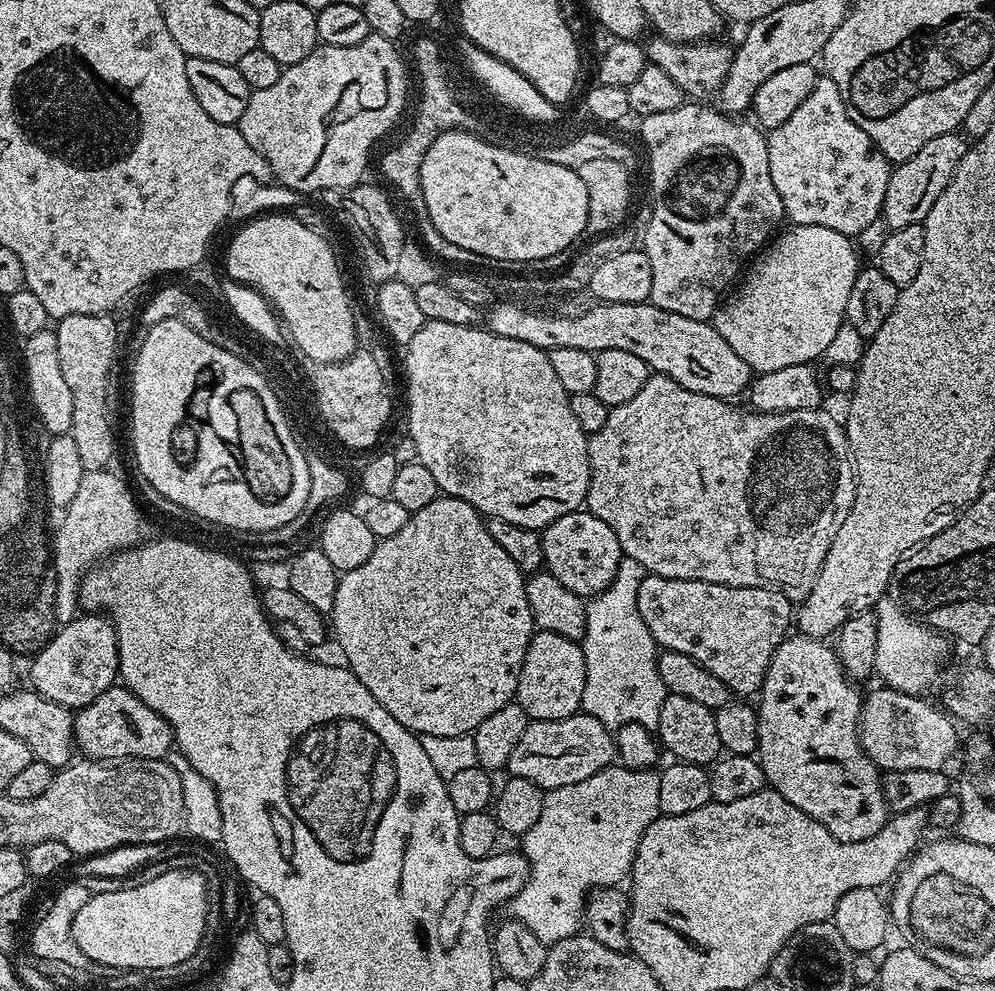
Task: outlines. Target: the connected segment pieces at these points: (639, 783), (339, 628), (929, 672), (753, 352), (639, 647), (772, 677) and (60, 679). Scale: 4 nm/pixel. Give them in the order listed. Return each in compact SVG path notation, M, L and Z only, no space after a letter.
M613 766L611 768L603 768L598 774L594 774L590 778L586 778L586 782L574 782L574 786L562 786L561 788L553 788L545 795L544 805L542 806L542 818L538 818L538 822L534 822L534 826L530 826L530 830L522 838L522 851L529 864L532 865L526 886L522 886L522 890L510 902L511 919L521 920L530 930L534 930L534 934L538 934L538 938L546 945L553 945L559 940L565 940L571 936L577 935L581 931L582 925L585 923L584 906L588 898L588 893L594 888L611 888L621 883L620 879L627 877L632 870L632 863L636 857L638 850L638 842L642 838L642 834L646 830L646 826L650 826L650 822L654 822L657 816L661 815L660 803L658 802L658 786L660 785L659 775L655 771L647 768L626 768L623 766Z
M443 494L437 496L434 502L430 502L430 506L422 506L422 510L411 513L409 515L406 526L402 526L402 530L398 530L398 534L390 534L390 538L379 541L374 550L374 554L370 554L370 558L366 558L366 562L362 562L362 566L358 566L355 570L343 573L337 579L336 593L334 594L334 606L330 613L330 632L340 643L340 648L344 651L347 667L352 669L352 673L360 679L362 686L366 686L366 690L370 690L370 694L374 694L374 698L378 698L378 702L382 702L382 706L386 706L386 710L390 710L390 714L394 714L394 718L398 722L402 722L402 726L406 726L412 732L419 735L469 735L475 732L476 727L482 722L486 722L486 718L490 718L490 714L494 714L494 710L502 710L502 706L513 703L516 687L518 686L518 678L522 670L522 662L526 658L526 650L528 643L532 641L532 633L534 625L532 623L532 615L530 614L530 602L526 598L526 586L524 581L525 573L514 562L514 558L510 558L510 554L506 554L506 550L502 550L502 546L498 546L498 542L494 542L494 538L490 538L490 530L486 523L485 517L474 506L470 506L470 502L466 502L462 498L454 498L453 496L445 496Z
M887 598L878 601L874 611L878 622L875 675L880 675L884 679L881 681L887 687L899 692L911 696L927 693L932 679L939 674L940 667L948 656L949 637L945 633L937 632L935 628L927 628L924 624L911 620L899 606Z
M792 224L786 228L751 261L739 281L740 289L736 293L733 291L717 307L710 321L734 349L734 354L738 354L738 358L742 358L742 362L751 366L756 374L782 370L782 366L810 364L824 356L826 346L830 346L834 334L838 334L846 322L846 301L850 299L858 271L857 245L849 237L838 234L838 230L805 224Z
M638 598L632 600L632 612L624 612L624 608L600 608L600 612L596 612L596 624L592 624L592 612L586 609L582 647L586 686L582 690L581 709L609 726L654 726L662 702L670 693L658 674L658 645L646 622L642 622L642 614L638 614Z
M792 634L778 646L778 650L766 670L764 684L760 687L758 693L760 704L758 703L758 711L756 714L758 718L758 742L760 743L758 759L764 771L765 781L771 785L774 791L782 794L782 798L786 798L786 802L790 802L794 806L798 806L798 810L810 814L810 818L814 818L819 824L826 826L826 830L830 830L830 834L834 834L834 838L838 838L842 842L862 842L866 838L878 834L878 830L882 830L882 826L887 822L890 815L888 803L884 800L884 785L882 783L881 769L876 767L875 762L864 753L860 745L859 731L862 692L859 692L856 688L859 687L848 679L848 675L844 672L844 668L840 664L840 659L836 657L836 649L831 643L825 642L823 639L815 636Z
M104 614L77 615L68 624L57 627L50 643L41 652L35 653L30 663L31 687L40 696L69 710L85 708L98 698L98 694L113 687L120 674L120 655L112 621Z

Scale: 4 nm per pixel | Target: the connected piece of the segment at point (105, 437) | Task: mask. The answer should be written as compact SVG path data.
M70 314L55 321L58 338L58 359L62 374L74 398L74 418L70 435L78 445L85 472L102 471L109 467L116 452L116 420L112 417L112 367L116 364L116 343L120 336L111 315Z

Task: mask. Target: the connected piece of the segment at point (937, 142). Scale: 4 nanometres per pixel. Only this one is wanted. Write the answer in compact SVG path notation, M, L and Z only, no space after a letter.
M959 131L947 132L938 138L930 138L930 142L926 142L926 146L922 146L922 150L914 154L914 158L895 165L892 177L888 179L886 198L880 211L885 229L924 224L926 214L930 214L930 206L938 202L938 194L942 194L942 190L946 190L946 186L952 181L952 175L969 147L969 141Z

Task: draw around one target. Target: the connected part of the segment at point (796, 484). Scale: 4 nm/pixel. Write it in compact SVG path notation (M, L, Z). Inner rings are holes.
M649 375L646 386L642 386L642 390L638 390L638 394L630 398L630 402L622 402L622 406L609 408L606 426L588 437L590 486L586 501L587 511L602 518L602 522L606 522L610 530L614 530L621 553L640 562L648 574L735 588L778 588L789 600L803 601L811 590L812 583L818 578L818 570L830 550L830 542L834 542L838 526L846 522L846 514L850 514L850 506L856 497L856 471L852 469L852 455L848 449L844 424L836 421L830 413L824 412L823 407L769 414L749 410L747 407L735 408L732 404L735 403L718 396L686 390L686 386L678 386L678 382L674 382L674 378L669 376Z

